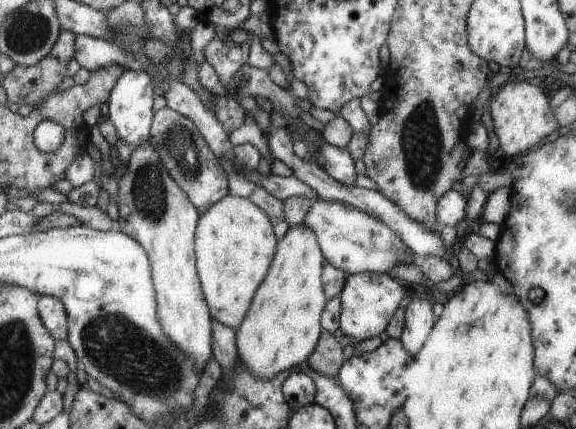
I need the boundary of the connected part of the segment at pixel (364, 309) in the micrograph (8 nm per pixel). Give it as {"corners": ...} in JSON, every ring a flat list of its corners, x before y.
{"corners":[[360,272,346,277,340,290,342,309,339,313,339,329,343,335,356,337,361,341,372,339,385,329,392,314,398,309,398,303,407,293,407,286,388,274]]}

